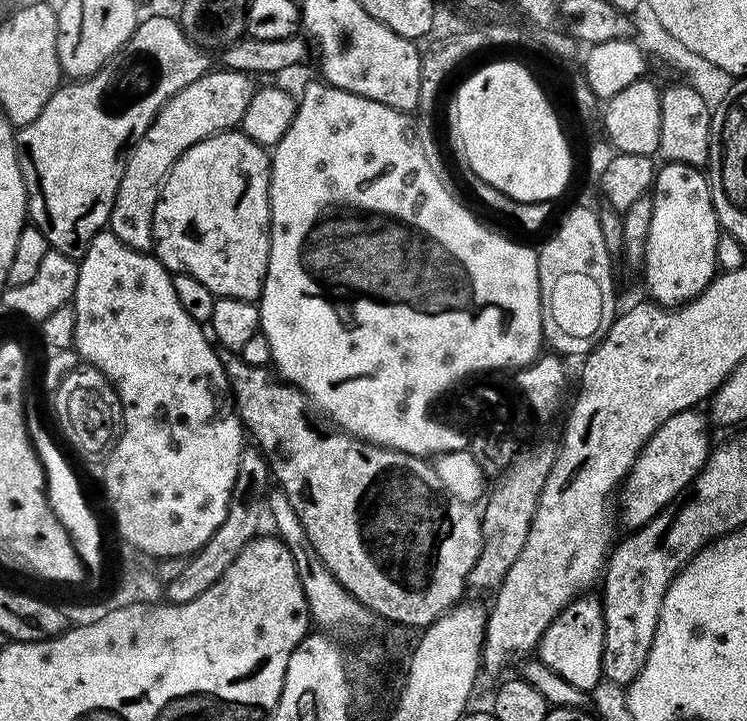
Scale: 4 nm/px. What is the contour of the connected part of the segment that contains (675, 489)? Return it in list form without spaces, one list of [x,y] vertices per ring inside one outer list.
[[[689,410],[671,416],[649,438],[629,470],[618,496],[618,504],[619,507],[620,504],[624,507],[624,520],[629,524],[629,529],[635,530],[649,524],[662,509],[687,489],[704,468],[710,451],[708,428],[710,429],[710,420],[705,413],[703,416],[700,410]]]

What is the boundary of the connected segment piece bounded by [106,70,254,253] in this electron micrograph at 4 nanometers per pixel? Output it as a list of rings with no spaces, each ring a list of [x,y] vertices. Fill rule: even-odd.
[[[209,70],[202,78],[190,82],[190,86],[178,90],[178,94],[174,94],[174,98],[170,98],[170,102],[166,102],[166,106],[162,106],[160,113],[152,119],[146,134],[131,145],[106,225],[107,231],[112,232],[118,242],[139,252],[151,253],[154,248],[154,210],[174,162],[178,162],[190,146],[210,138],[215,132],[235,129],[243,121],[254,91],[253,77],[246,72],[219,71]]]

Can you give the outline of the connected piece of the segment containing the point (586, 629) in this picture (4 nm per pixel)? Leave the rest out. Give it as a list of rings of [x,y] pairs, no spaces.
[[[584,594],[566,605],[554,622],[550,622],[538,645],[538,659],[571,686],[591,693],[595,684],[601,683],[604,674],[603,649],[604,605],[597,597],[595,600],[592,594]]]

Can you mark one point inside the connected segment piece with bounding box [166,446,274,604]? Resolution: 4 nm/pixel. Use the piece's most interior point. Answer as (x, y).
(249, 508)

